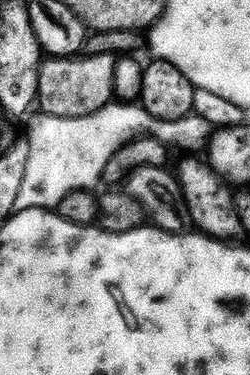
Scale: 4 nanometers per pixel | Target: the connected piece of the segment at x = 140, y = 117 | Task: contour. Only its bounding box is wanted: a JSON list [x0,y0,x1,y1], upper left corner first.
[17,103,216,213]

